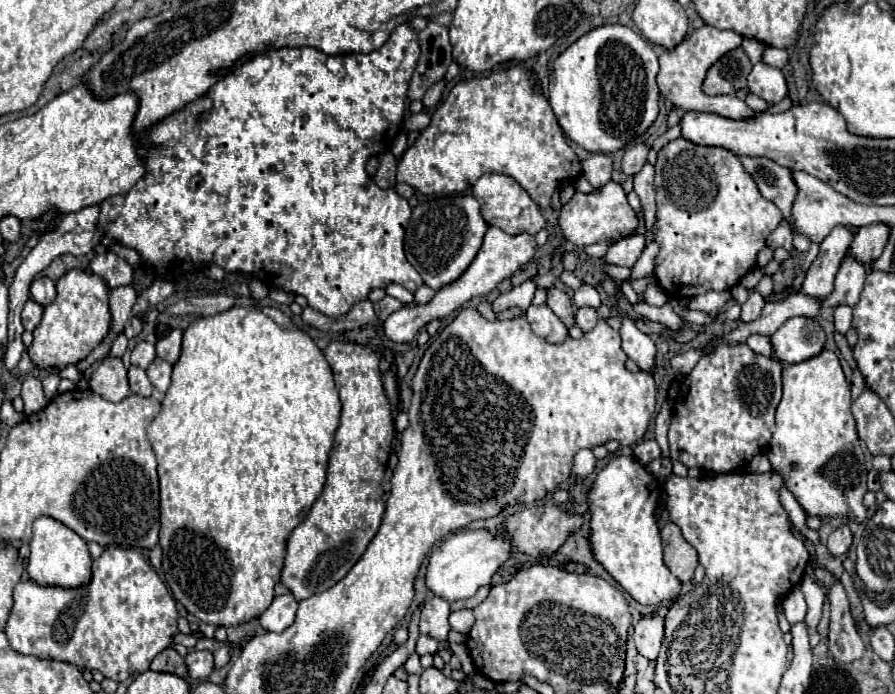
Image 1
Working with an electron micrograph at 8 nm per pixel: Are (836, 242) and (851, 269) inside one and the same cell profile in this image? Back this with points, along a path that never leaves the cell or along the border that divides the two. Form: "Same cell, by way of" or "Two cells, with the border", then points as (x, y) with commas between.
Two cells, with the border (820, 301), (825, 298), (829, 298), (834, 293), (836, 274), (840, 269), (844, 256), (847, 253), (849, 253)

